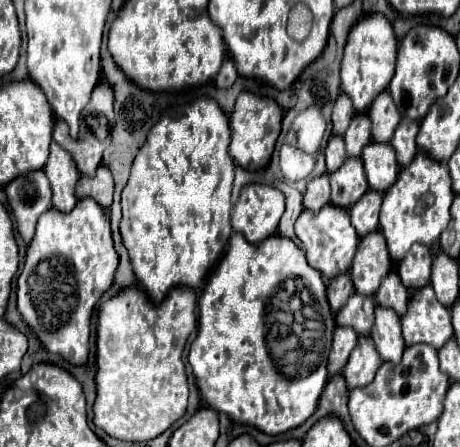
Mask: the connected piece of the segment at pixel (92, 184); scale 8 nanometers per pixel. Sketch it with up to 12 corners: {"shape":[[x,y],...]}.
{"shape":[[107,166],[95,176],[81,176],[77,198],[93,198],[109,208],[113,202],[113,176]]}

